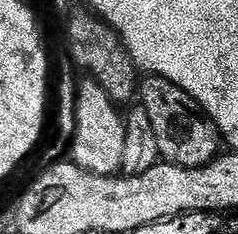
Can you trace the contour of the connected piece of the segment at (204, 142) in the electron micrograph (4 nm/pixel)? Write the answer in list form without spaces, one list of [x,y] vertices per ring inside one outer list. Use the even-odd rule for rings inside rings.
[[[144,76],[137,86],[137,101],[145,115],[149,115],[153,135],[157,135],[160,158],[166,164],[199,169],[219,156],[219,129],[192,97],[177,87],[177,83],[169,83],[164,77]]]

